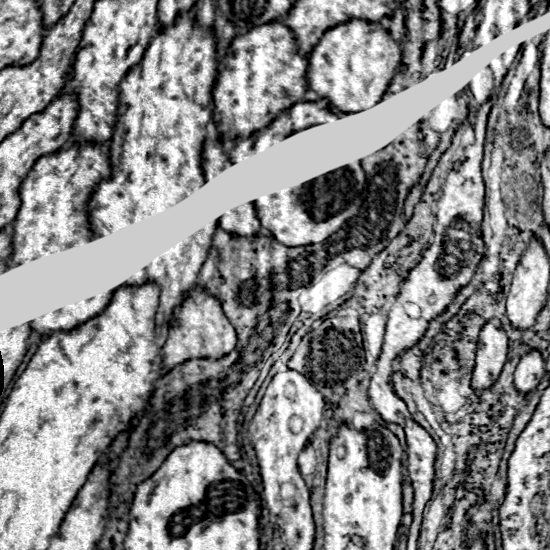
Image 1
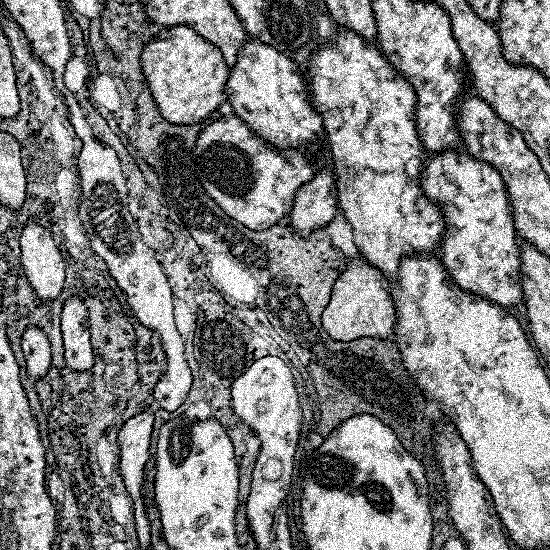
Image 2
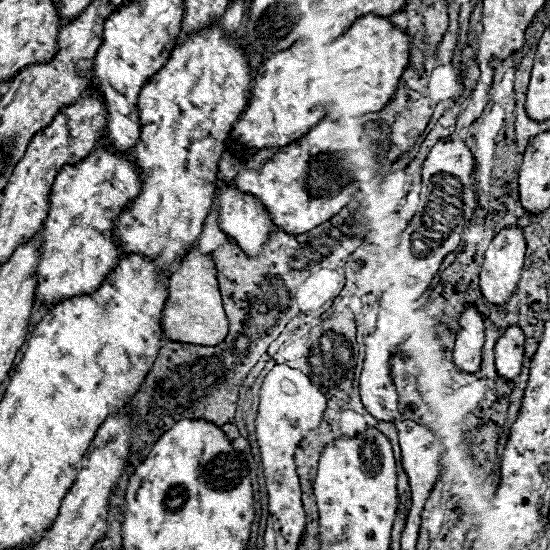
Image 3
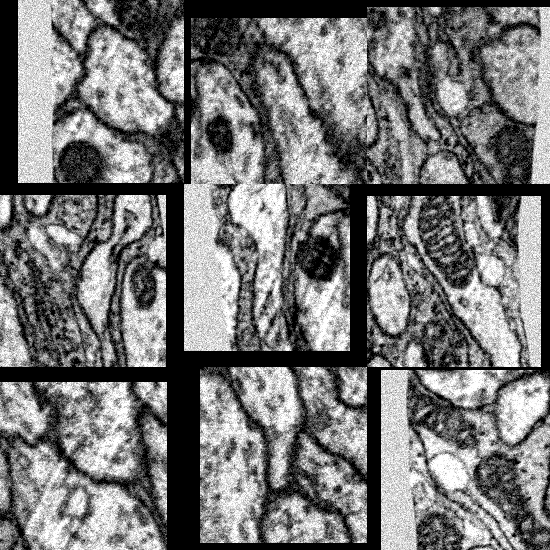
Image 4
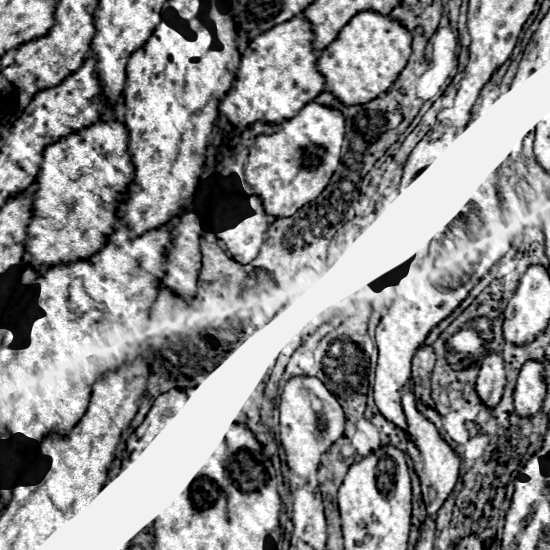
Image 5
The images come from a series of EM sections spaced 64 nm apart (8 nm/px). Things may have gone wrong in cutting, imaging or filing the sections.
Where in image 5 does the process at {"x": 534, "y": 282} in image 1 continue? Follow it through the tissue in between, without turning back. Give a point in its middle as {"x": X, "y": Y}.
{"x": 528, "y": 315}

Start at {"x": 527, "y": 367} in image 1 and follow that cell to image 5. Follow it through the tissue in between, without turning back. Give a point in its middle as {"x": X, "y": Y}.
{"x": 529, "y": 401}

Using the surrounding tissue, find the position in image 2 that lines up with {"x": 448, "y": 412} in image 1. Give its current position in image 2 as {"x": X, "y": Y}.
{"x": 111, "y": 392}

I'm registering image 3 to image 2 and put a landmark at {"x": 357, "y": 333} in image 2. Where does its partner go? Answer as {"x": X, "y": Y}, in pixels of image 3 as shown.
{"x": 195, "y": 340}

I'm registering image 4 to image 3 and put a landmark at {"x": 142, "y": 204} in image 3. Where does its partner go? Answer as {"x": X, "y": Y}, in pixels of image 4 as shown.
{"x": 36, "y": 394}

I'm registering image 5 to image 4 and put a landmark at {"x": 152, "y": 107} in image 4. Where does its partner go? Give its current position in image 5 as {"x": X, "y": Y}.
{"x": 241, "y": 104}

